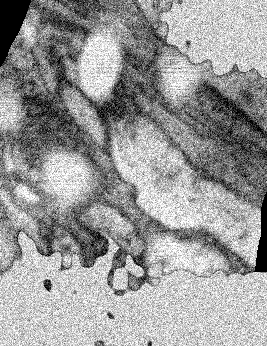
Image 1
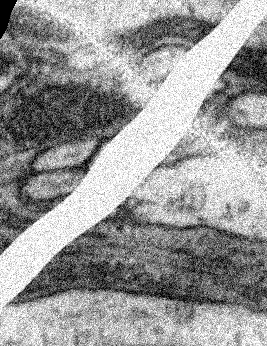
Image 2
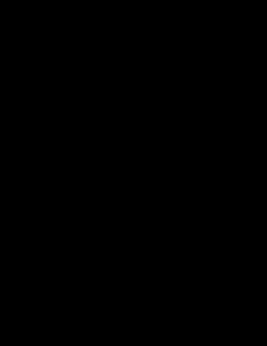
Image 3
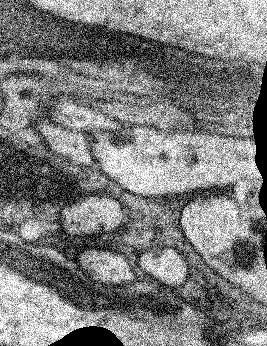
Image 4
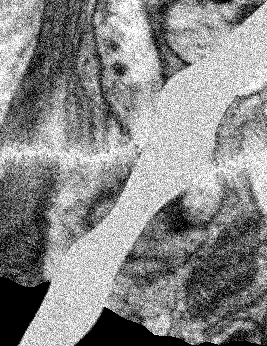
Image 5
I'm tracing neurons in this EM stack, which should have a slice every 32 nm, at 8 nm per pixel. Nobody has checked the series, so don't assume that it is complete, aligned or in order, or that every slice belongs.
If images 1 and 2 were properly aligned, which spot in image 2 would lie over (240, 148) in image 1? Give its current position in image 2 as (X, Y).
(222, 272)

